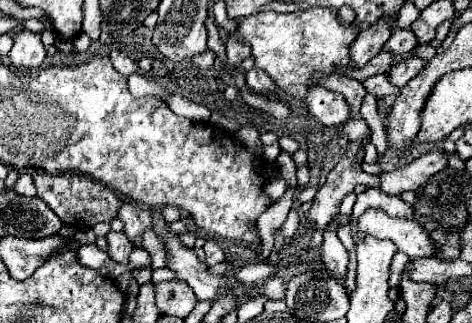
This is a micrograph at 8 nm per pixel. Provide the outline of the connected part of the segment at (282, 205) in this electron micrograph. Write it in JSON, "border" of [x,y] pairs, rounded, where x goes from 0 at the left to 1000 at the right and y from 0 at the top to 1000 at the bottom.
{"border":[[[610,579],[606,598],[547,672],[542,697],[555,734],[557,762],[553,783],[544,793],[544,808],[557,811],[572,793],[581,759],[581,721],[602,697],[623,628],[623,598],[627,598],[627,579]]]}

